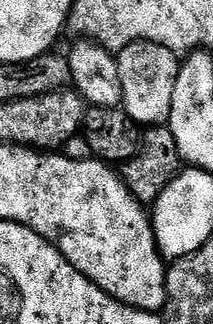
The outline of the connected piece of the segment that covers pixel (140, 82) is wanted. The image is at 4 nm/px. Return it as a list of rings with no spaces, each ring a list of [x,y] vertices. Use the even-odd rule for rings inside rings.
[[[140,40],[124,46],[116,55],[121,81],[121,106],[134,122],[148,128],[164,123],[171,112],[171,96],[179,69],[179,58],[166,46]]]

